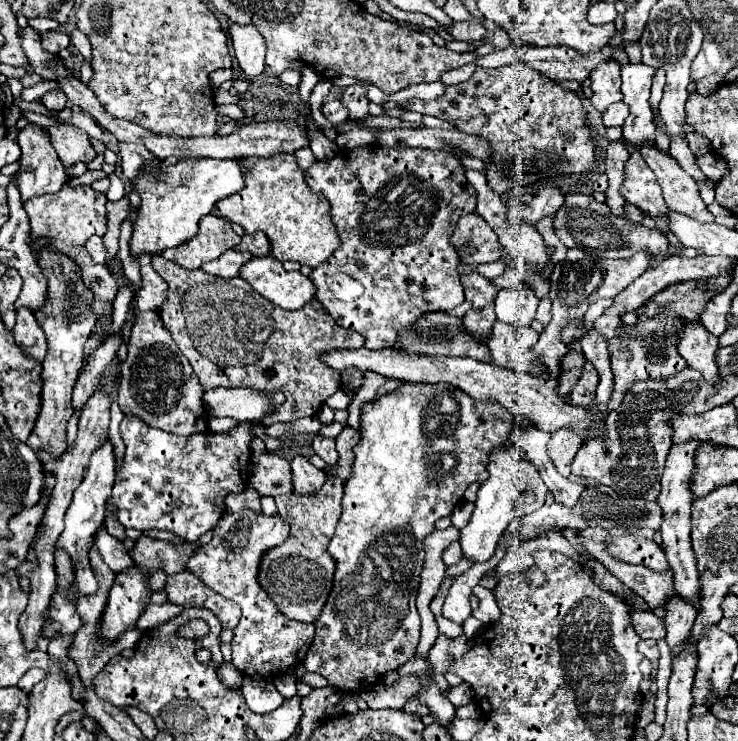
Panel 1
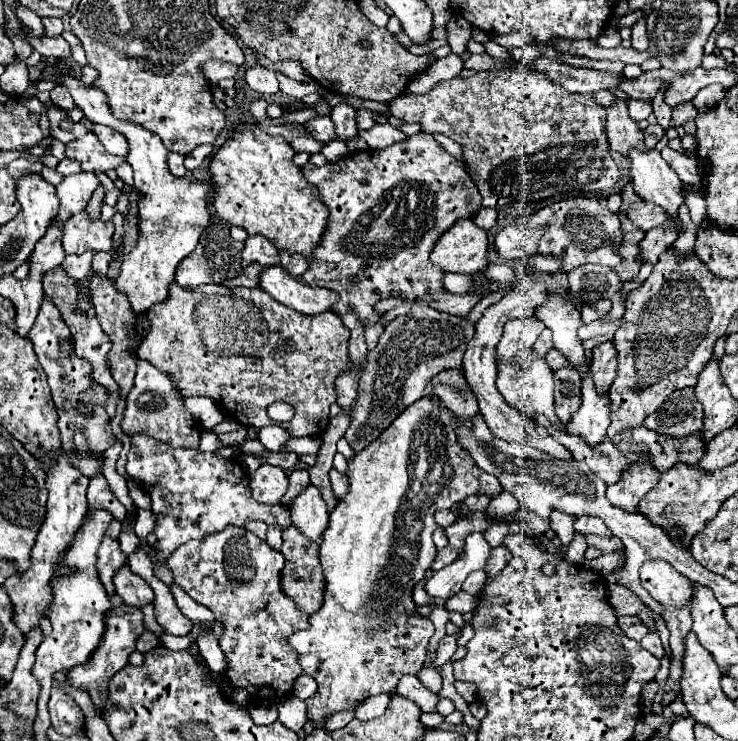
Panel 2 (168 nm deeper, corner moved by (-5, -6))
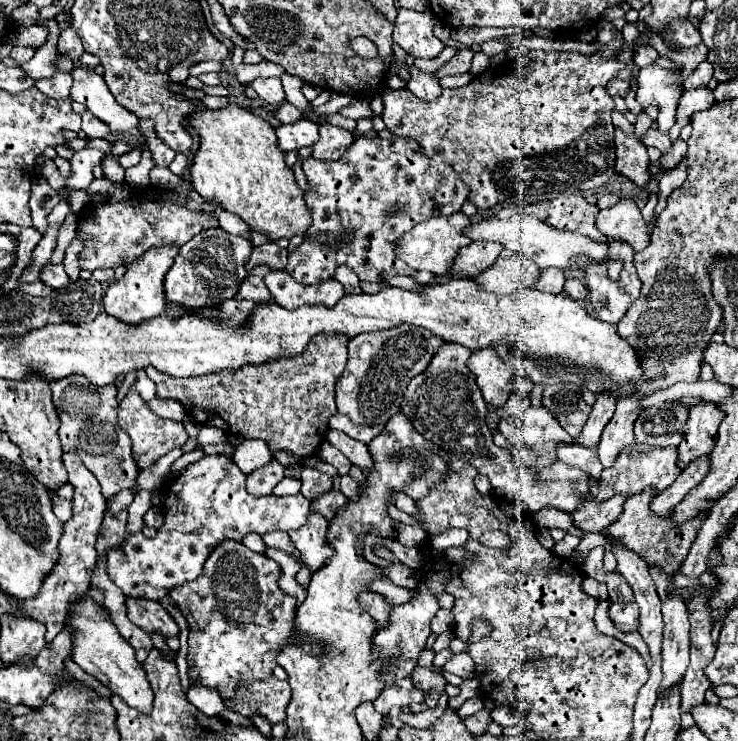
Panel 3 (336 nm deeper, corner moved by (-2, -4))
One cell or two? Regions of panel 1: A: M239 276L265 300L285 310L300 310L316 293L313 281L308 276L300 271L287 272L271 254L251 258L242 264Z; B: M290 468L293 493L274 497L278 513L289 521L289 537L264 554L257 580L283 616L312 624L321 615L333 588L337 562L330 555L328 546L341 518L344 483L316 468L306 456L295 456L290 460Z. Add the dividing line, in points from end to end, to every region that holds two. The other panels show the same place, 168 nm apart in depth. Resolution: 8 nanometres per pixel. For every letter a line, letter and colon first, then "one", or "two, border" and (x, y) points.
A: one
B: two, border (327, 474), (316, 491), (307, 494), (293, 493)

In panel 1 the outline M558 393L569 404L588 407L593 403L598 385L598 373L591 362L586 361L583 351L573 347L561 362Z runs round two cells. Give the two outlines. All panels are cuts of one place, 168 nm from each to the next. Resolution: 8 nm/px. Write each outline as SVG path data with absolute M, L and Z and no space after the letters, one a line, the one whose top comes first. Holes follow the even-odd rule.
M573 347L569 350L568 355L564 356L561 362L561 375L558 383L558 393L561 397L567 397L573 388L577 385L579 378L582 376L582 367L584 367L586 357L583 351Z
M586 361L584 367L582 367L581 378L579 378L573 391L566 397L567 402L578 407L591 405L596 395L598 380L597 370L591 362Z

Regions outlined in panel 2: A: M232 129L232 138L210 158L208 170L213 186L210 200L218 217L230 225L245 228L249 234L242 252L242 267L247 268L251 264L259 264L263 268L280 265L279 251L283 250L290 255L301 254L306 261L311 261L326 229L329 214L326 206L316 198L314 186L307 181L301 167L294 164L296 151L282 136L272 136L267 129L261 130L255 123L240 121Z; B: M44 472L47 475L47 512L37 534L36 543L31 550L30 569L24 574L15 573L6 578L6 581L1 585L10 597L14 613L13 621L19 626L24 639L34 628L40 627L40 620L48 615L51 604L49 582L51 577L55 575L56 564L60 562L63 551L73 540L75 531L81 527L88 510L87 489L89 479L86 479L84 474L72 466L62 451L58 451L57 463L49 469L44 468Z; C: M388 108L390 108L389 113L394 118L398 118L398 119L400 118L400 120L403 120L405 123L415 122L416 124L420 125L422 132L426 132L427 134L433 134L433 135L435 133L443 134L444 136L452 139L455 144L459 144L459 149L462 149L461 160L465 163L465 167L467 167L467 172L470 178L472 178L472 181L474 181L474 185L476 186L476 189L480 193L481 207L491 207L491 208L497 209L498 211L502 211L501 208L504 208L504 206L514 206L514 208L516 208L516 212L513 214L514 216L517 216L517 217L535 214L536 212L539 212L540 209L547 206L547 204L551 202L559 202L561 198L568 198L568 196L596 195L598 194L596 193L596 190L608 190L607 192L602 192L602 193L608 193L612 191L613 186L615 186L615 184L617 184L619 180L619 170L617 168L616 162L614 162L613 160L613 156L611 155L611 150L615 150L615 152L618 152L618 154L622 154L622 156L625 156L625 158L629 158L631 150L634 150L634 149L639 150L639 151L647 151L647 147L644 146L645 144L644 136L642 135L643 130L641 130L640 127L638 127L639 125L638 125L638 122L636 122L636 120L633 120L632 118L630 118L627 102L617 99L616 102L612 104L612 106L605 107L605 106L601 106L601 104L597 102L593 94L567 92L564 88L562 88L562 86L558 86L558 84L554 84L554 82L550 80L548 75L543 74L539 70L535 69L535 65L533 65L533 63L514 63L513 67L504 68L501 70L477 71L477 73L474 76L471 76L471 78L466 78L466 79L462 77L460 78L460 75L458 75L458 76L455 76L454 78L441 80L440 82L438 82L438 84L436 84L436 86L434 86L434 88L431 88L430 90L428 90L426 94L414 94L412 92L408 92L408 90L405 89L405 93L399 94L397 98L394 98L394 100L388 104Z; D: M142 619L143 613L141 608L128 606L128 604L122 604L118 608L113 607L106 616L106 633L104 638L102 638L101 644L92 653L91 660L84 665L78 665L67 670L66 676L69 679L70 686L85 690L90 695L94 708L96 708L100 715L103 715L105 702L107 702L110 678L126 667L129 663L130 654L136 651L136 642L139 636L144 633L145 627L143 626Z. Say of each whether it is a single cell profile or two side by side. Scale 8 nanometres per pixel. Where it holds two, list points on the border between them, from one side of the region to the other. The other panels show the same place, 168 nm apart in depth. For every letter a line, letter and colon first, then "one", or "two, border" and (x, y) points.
A: two, border (249, 236), (263, 235), (279, 250)
B: one
C: two, border (607, 107), (604, 131), (611, 149)
D: one

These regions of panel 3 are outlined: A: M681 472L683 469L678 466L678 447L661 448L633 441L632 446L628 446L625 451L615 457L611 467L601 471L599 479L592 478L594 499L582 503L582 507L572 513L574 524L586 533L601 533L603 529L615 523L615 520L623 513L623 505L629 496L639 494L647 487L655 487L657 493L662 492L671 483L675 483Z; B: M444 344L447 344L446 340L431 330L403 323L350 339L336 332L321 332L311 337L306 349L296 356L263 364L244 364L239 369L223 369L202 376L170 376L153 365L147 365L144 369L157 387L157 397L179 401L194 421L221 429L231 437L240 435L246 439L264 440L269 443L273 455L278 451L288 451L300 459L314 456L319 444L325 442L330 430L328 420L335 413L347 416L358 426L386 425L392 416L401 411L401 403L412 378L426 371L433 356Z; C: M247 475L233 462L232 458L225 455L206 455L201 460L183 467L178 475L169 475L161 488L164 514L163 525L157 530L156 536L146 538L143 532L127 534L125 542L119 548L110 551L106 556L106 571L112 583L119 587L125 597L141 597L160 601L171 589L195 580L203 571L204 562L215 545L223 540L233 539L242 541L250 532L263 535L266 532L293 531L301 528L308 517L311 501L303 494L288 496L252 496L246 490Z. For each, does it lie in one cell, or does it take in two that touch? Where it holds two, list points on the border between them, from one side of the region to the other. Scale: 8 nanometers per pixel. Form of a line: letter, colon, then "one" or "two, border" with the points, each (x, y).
A: two, border (627, 497), (623, 493), (615, 493), (603, 501), (592, 501)
B: two, border (350, 339), (347, 344), (346, 362), (334, 387), (337, 412)
C: one

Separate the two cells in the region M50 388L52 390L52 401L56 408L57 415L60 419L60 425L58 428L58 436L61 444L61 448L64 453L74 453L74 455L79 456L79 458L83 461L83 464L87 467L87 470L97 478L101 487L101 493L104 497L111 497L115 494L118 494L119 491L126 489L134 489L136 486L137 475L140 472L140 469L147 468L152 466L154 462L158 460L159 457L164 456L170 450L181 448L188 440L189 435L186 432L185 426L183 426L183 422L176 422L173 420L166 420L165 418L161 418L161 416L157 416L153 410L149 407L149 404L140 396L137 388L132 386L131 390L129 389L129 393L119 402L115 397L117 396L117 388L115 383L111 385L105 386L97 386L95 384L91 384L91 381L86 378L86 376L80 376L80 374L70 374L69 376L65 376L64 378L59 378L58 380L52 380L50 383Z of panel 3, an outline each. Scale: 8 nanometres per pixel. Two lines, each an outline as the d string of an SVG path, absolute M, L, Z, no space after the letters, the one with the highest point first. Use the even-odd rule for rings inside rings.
M70 374L50 383L52 401L60 419L58 436L64 453L79 456L87 470L97 478L104 497L134 489L140 469L132 456L131 439L118 424L117 388L91 384L86 376Z
M132 386L129 393L119 402L118 424L131 439L132 456L139 469L152 466L159 457L164 456L170 450L181 448L188 440L183 422L166 420L157 416L149 407L149 404L140 396L137 388Z

